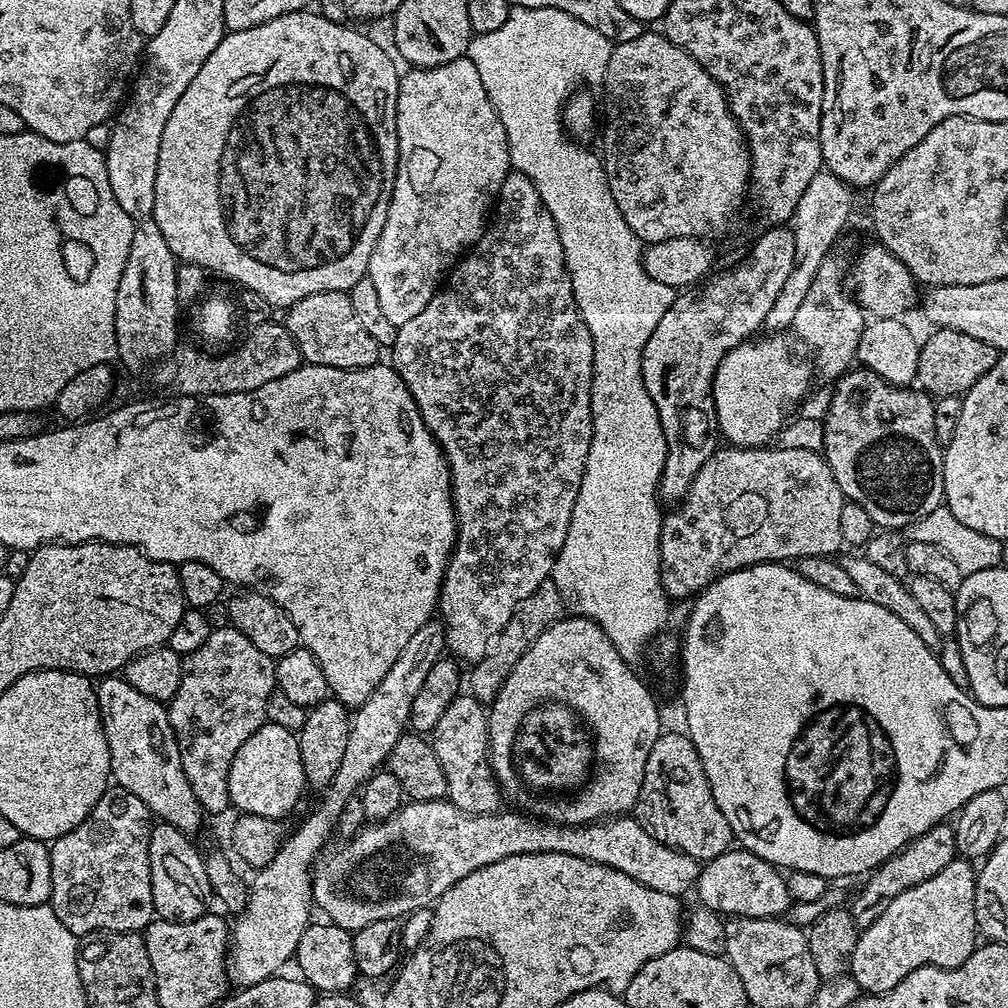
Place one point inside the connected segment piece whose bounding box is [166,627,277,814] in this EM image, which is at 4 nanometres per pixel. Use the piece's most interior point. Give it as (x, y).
(221, 700)

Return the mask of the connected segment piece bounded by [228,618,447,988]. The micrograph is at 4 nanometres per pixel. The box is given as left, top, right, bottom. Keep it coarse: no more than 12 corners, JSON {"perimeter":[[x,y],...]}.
{"perimeter":[[428,620],[351,721],[314,814],[251,877],[229,981],[283,971],[345,804],[387,763],[447,649]]}

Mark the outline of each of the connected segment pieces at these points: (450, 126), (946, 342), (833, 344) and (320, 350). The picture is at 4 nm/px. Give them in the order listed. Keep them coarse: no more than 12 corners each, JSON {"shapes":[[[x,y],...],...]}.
{"shapes":[[[461,58],[409,67],[368,276],[396,325],[480,241],[506,130]],[[938,328],[920,348],[915,383],[963,397],[997,348]],[[832,269],[814,278],[790,328],[835,382],[853,367],[866,313]],[[347,292],[310,294],[282,323],[301,361],[365,368],[382,349]]]}

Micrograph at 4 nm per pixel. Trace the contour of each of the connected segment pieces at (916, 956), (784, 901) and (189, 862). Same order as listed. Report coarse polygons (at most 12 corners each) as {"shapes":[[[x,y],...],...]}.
{"shapes":[[[973,861],[902,890],[856,937],[861,993],[976,948]],[[742,847],[707,861],[694,892],[724,918],[783,917],[785,873]],[[189,833],[150,834],[152,907],[190,922],[213,895]]]}

